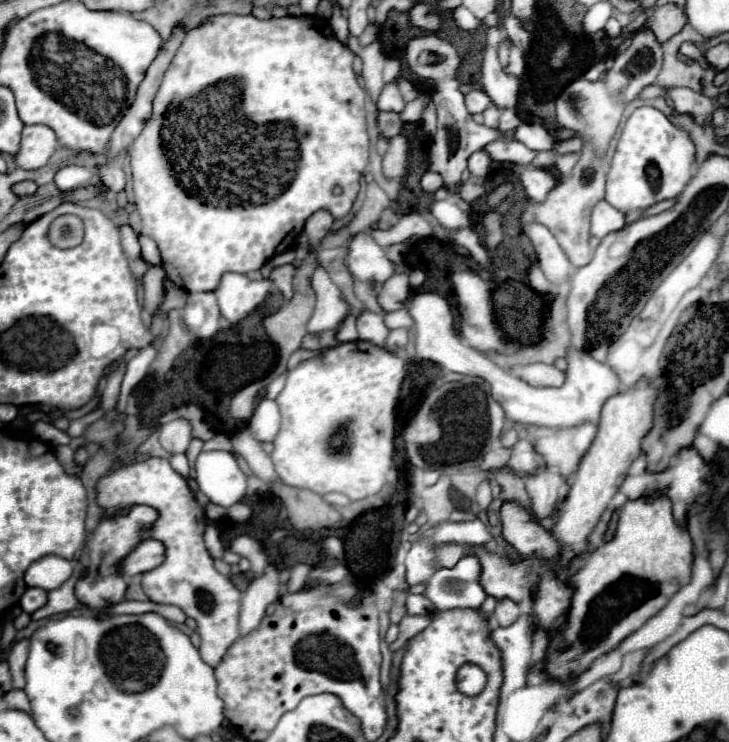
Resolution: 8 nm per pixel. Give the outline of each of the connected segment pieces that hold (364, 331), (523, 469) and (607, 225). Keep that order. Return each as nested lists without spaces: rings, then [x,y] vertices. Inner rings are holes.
[[[363,312],[357,318],[357,332],[359,332],[359,338],[365,340],[365,342],[371,342],[371,344],[377,344],[377,346],[385,346],[389,328],[385,326],[381,314]]]
[[[525,438],[513,446],[511,458],[505,466],[511,468],[515,474],[535,474],[541,464],[543,464],[543,456],[535,450],[535,444]]]
[[[599,200],[591,214],[591,234],[597,238],[607,236],[609,232],[617,232],[625,228],[625,214],[617,208],[613,208],[609,202]]]

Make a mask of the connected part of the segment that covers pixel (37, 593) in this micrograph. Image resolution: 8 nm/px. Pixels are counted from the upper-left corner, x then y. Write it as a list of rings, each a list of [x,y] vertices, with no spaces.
[[[27,588],[27,592],[21,596],[19,600],[23,612],[33,614],[35,610],[39,610],[41,606],[47,604],[47,592],[43,588]]]

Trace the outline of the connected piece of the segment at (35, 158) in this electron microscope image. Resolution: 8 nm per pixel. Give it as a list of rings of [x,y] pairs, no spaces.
[[[41,124],[25,126],[21,148],[15,156],[15,164],[23,170],[37,170],[47,164],[55,148],[57,148],[57,142],[55,142],[55,132],[51,128]]]

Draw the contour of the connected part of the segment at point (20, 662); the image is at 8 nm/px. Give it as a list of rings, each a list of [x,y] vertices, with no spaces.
[[[21,640],[17,644],[13,644],[11,652],[9,652],[9,668],[11,668],[11,676],[13,676],[13,688],[23,690],[25,688],[25,676],[23,676],[23,668],[25,668],[25,660],[27,660],[27,652],[29,652],[29,642]]]

